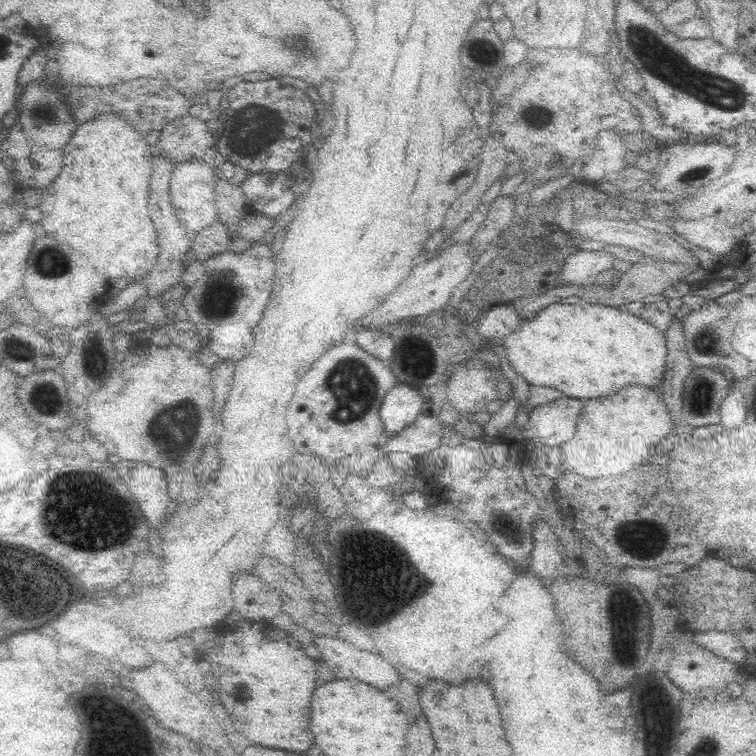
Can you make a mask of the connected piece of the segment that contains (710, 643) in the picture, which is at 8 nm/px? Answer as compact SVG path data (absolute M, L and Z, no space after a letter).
M709 629L702 630L697 636L699 646L726 658L734 664L741 664L745 660L745 650L742 642L727 631Z

